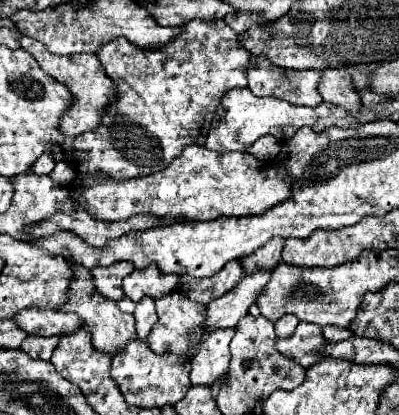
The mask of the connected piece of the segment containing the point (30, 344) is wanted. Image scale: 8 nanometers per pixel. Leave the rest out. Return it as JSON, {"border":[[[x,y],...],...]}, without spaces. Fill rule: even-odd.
{"border":[[[28,336],[22,342],[22,350],[30,356],[30,358],[40,358],[40,360],[50,360],[52,352],[56,348],[56,344],[60,342],[60,336]]]}

